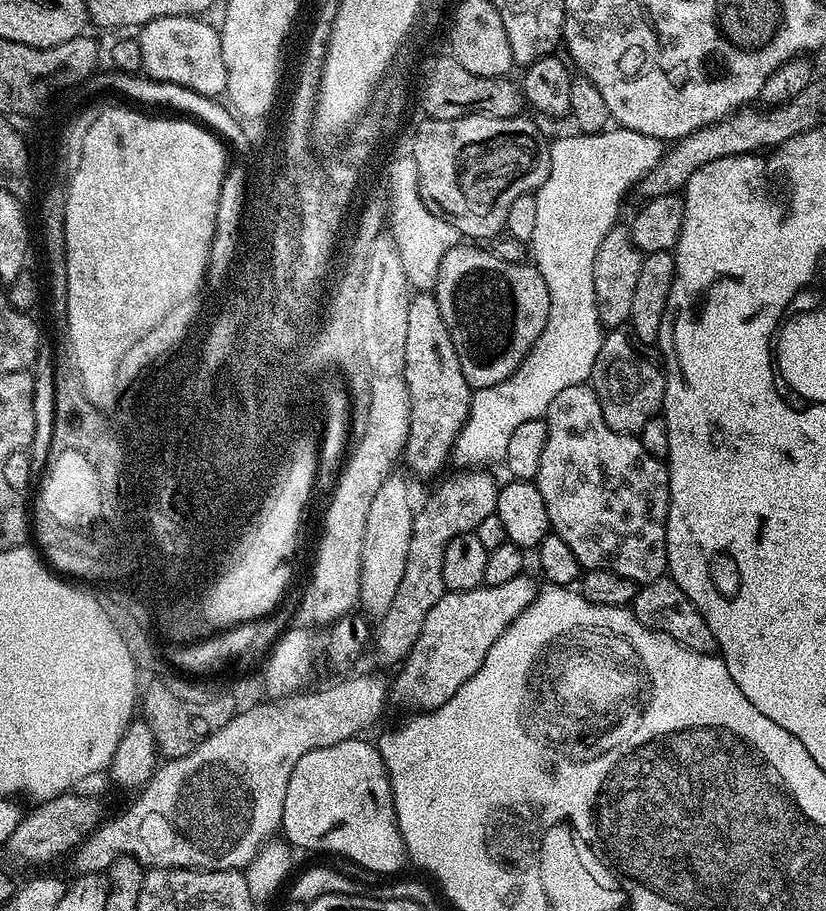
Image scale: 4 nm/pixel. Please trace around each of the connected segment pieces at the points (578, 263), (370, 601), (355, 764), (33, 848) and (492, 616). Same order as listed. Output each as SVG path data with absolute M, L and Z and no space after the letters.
M619 126L603 132L575 135L551 141L548 149L550 174L535 193L538 219L534 226L534 238L530 242L530 256L550 290L550 318L546 330L510 379L473 391L468 421L464 424L454 449L454 460L464 464L460 466L480 466L483 465L480 464L483 460L503 461L514 430L518 430L518 426L522 426L522 422L527 420L547 417L550 402L554 402L554 398L558 398L558 394L562 394L566 386L585 383L594 370L594 358L598 358L598 350L604 344L606 329L600 322L600 307L594 292L594 254L598 254L602 238L606 238L609 230L617 227L620 203L623 202L628 187L631 184L632 187L639 185L645 174L654 170L656 163L664 157L666 144L650 134L638 134Z
M398 466L387 476L370 504L370 511L366 518L366 531L363 534L359 605L373 618L384 616L390 608L394 594L397 593L398 584L402 580L402 574L405 573L410 534L413 532L413 518L416 507L425 499L424 488L418 483L420 482L417 477L407 467Z
M364 738L343 740L334 746L315 748L310 750L310 754L302 754L302 758L298 758L298 766L294 766L290 782L286 786L286 802L280 823L283 839L296 850L305 848L308 852L337 852L368 872L396 872L406 864L388 772L380 757L379 747L375 743L367 744Z
M69 790L53 800L37 803L33 812L25 811L18 826L14 826L14 834L10 834L6 851L24 864L40 864L75 849L101 823L102 815L90 797L74 793Z
M528 574L510 578L510 582L502 586L484 584L465 592L445 591L444 596L438 598L438 602L430 610L430 614L426 614L426 622L422 626L420 637L399 665L400 673L397 674L396 681L391 681L391 703L401 704L404 708L416 708L412 710L431 710L445 704L467 685L468 679L482 666L486 654L490 654L490 646L494 646L496 639L535 602L537 595L538 584L535 584Z

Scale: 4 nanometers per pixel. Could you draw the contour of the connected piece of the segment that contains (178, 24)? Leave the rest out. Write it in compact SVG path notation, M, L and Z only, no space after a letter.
M200 16L154 18L139 29L138 39L142 46L142 72L149 80L174 83L213 98L219 97L225 91L226 65L215 23L207 24Z

